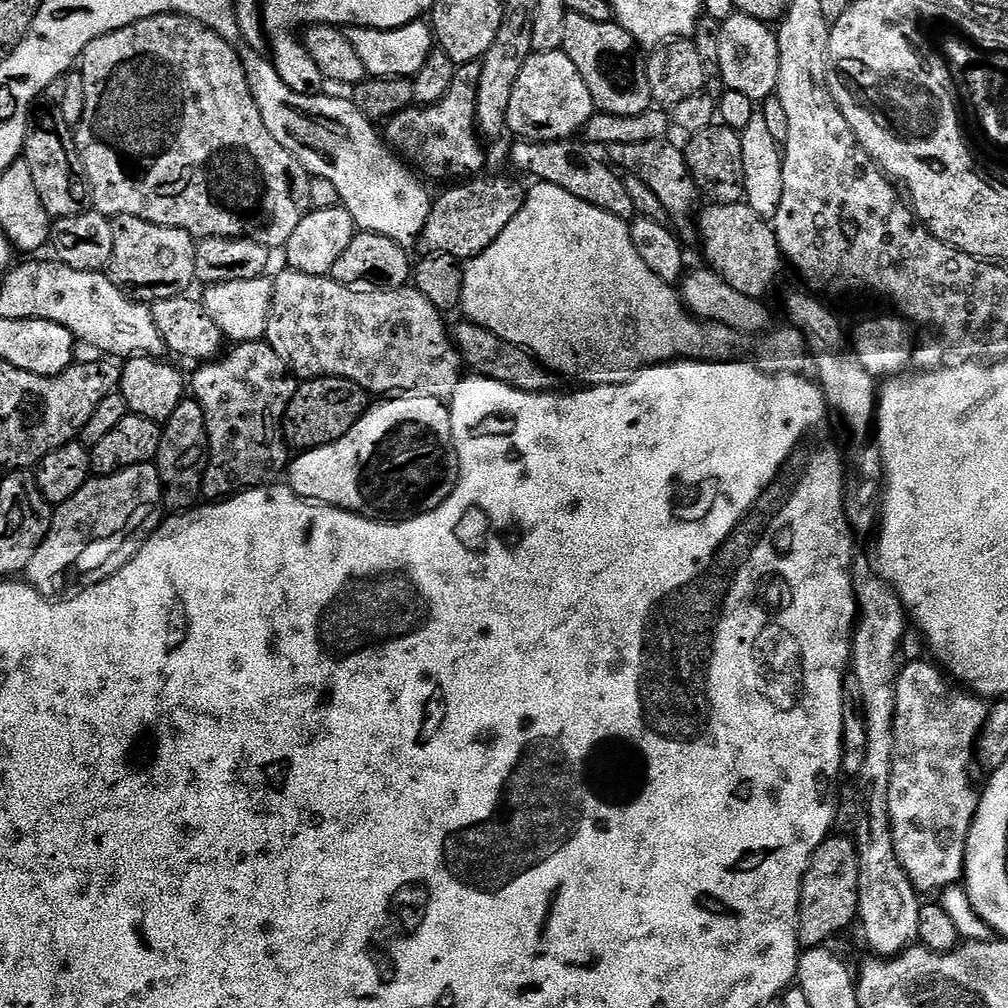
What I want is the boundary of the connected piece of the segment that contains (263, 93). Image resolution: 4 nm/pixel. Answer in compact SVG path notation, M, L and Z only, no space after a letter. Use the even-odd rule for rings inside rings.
M250 47L239 49L240 61L246 70L246 82L250 94L254 94L254 102L258 102L258 114L262 114L262 122L266 122L266 130L278 138L298 162L312 176L326 178L326 182L334 182L334 190L338 190L340 204L350 210L357 229L362 232L382 234L394 242L405 246L419 241L424 235L426 218L430 218L433 197L423 188L421 177L399 156L386 147L379 131L375 132L373 121L367 120L351 102L351 99L340 96L323 96L317 94L307 96L298 94L282 82L278 70L271 61Z

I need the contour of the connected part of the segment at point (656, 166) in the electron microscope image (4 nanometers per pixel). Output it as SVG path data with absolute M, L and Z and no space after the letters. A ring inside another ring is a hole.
M665 138L650 142L610 144L606 148L609 156L607 159L627 175L642 178L642 182L646 182L646 186L650 186L650 190L654 190L658 202L662 202L662 206L668 211L671 227L679 230L678 235L681 241L688 242L688 239L691 236L695 237L698 232L693 216L698 208L698 203L696 204L698 193L694 178L684 161L683 151L679 147L675 148L670 141L671 139Z

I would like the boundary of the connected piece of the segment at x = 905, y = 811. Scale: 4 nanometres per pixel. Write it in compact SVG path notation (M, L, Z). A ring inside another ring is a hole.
M921 658L905 663L905 668L895 673L894 752L889 782L889 820L896 859L920 894L939 893L963 881L966 842L980 805L980 792L972 785L972 764L974 768L974 753L990 711L981 697L953 682L935 663L926 661Z

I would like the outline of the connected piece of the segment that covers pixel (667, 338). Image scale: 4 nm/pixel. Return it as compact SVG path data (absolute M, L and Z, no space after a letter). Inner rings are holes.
M539 182L533 185L527 189L524 205L514 214L514 222L498 234L487 250L463 265L460 302L471 323L490 330L500 340L517 344L549 372L557 377L569 376L580 386L625 384L644 368L681 358L705 362L755 358L761 369L773 374L795 376L805 371L804 359L808 352L810 356L810 345L799 328L784 326L781 332L769 331L768 340L760 341L755 335L693 316L684 307L677 289L662 282L642 262L625 221L598 210L598 206L590 206L590 202L582 202L582 198L574 198L574 194L566 194L562 186Z

